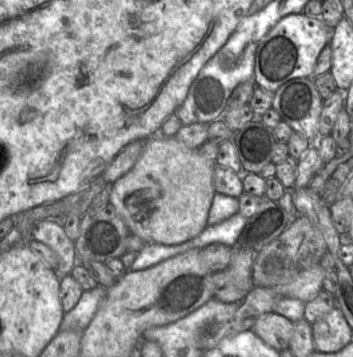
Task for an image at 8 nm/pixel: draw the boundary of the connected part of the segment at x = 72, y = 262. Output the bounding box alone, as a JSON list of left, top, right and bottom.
[32,220,78,278]

